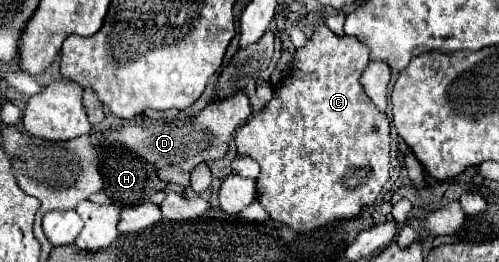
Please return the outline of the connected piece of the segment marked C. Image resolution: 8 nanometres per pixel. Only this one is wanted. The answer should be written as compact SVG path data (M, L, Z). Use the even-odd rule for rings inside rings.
M326 25L318 27L314 31L314 35L308 39L306 47L296 51L292 77L284 79L284 83L274 89L272 101L260 113L256 113L246 125L242 125L238 129L238 133L236 133L236 149L238 149L238 153L248 155L248 157L252 157L252 159L256 159L260 163L260 175L258 175L258 181L256 181L256 199L274 221L280 221L280 223L288 225L290 229L294 229L298 233L300 231L302 233L314 231L314 229L320 229L326 223L332 223L336 219L356 219L360 215L360 211L364 207L372 205L376 201L376 197L382 193L382 187L388 181L388 165L390 165L390 123L388 123L388 117L376 109L376 105L372 103L372 99L366 95L364 87L360 85L360 75L362 75L362 71L366 69L368 63L370 63L368 47L362 45L358 39L354 39L354 37L336 37Z

